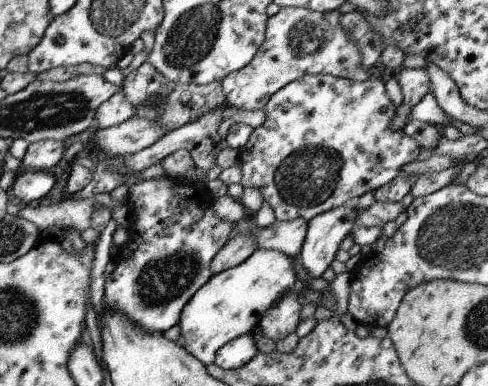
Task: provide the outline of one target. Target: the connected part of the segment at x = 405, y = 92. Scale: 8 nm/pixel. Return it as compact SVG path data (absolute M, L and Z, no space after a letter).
M405 65L395 71L401 88L402 103L412 108L428 91L431 90L427 72L421 66Z

